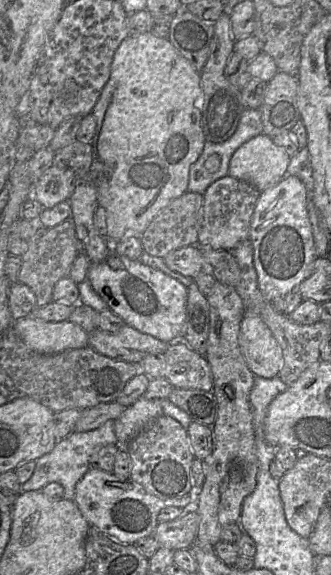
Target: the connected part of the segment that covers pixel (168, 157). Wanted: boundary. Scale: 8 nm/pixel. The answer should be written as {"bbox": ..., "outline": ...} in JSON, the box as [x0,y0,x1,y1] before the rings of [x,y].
{"bbox":[88,31,206,244],"outline":[[[152,31],[139,35],[129,35],[115,51],[110,78],[91,112],[96,119],[96,131],[91,141],[92,164],[88,173],[97,190],[98,204],[107,212],[106,239],[111,244],[119,242],[126,236],[136,235],[140,237],[162,209],[172,200],[187,192],[190,166],[198,159],[206,142],[201,119],[201,95],[200,73],[174,48],[168,38],[158,37]]]}

